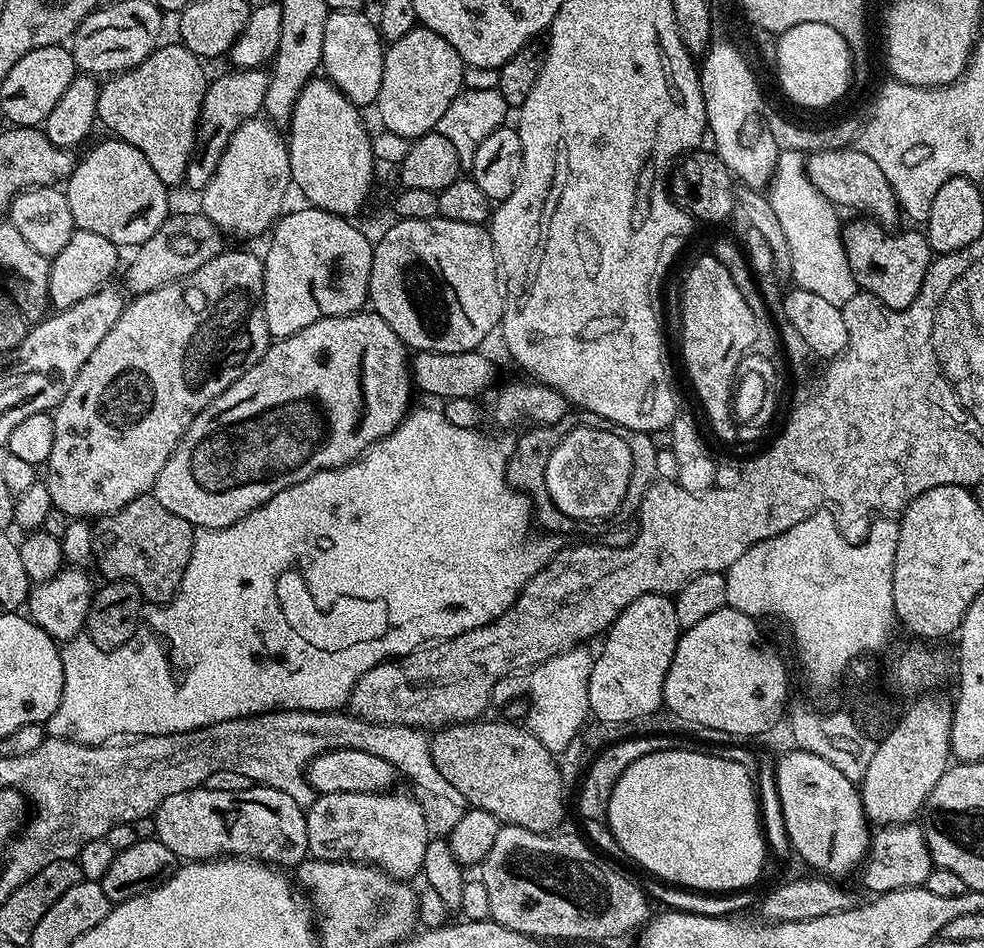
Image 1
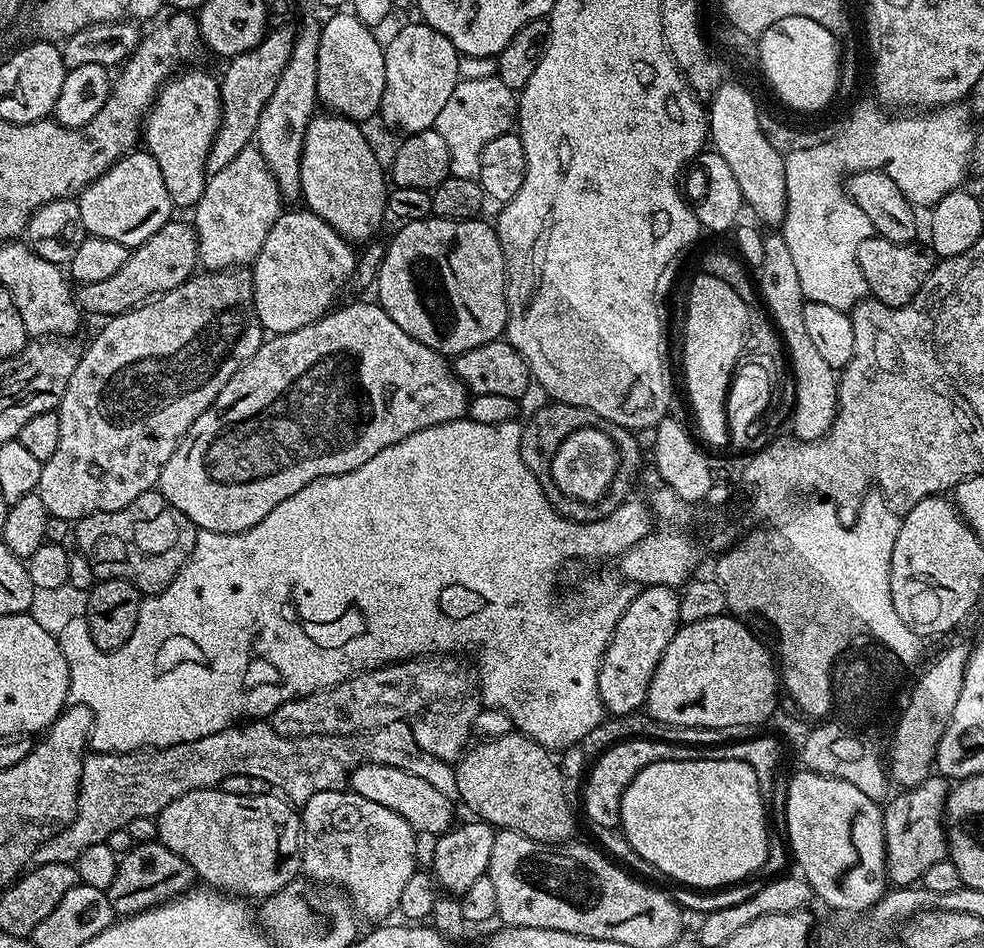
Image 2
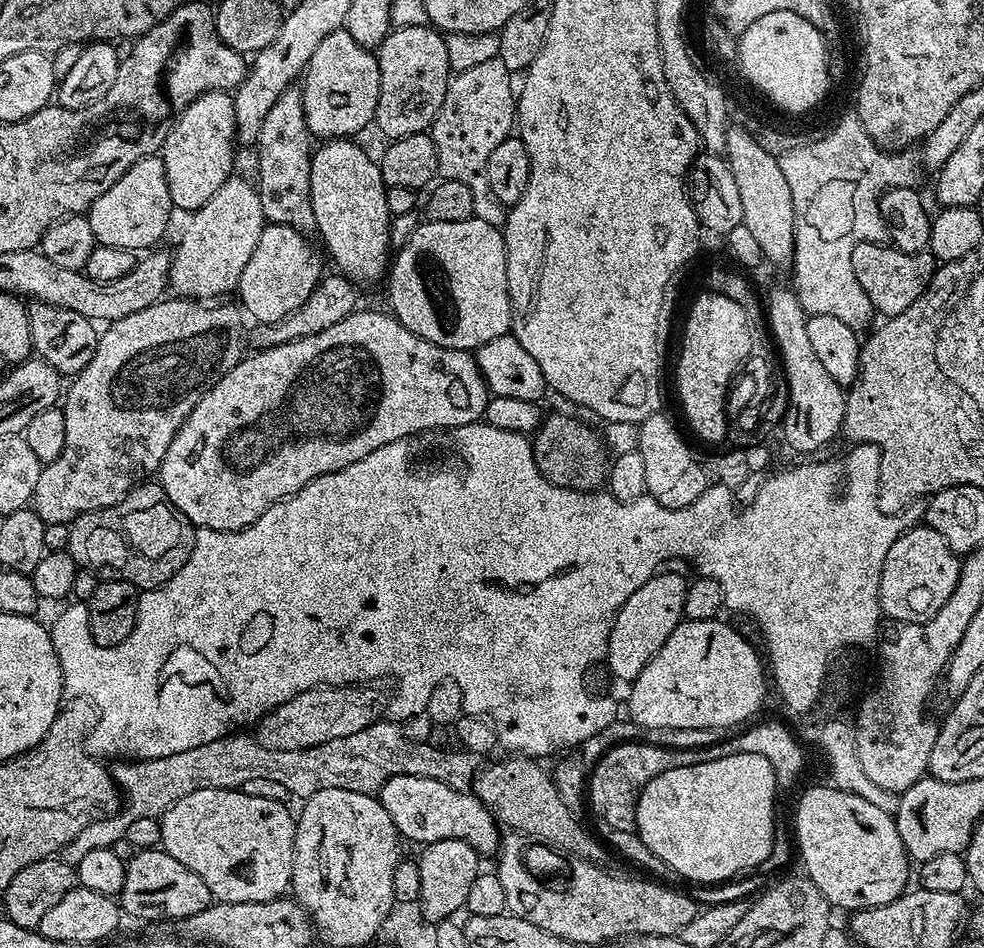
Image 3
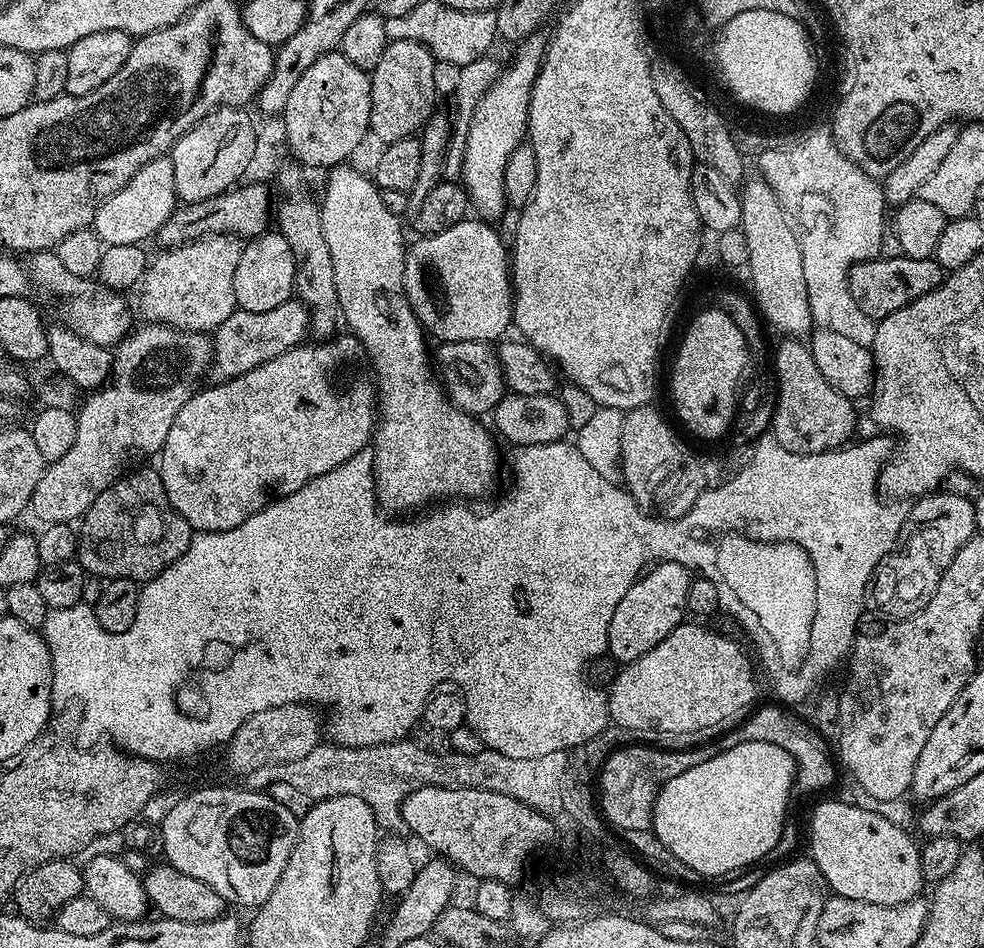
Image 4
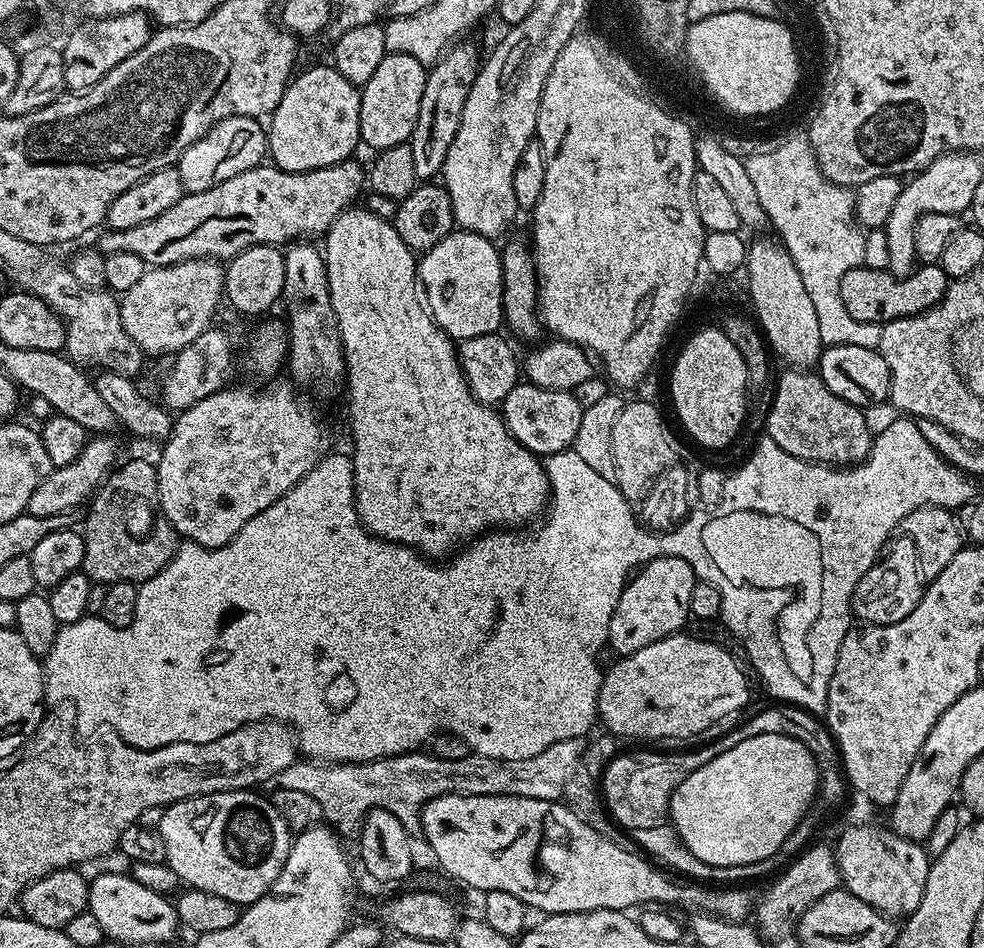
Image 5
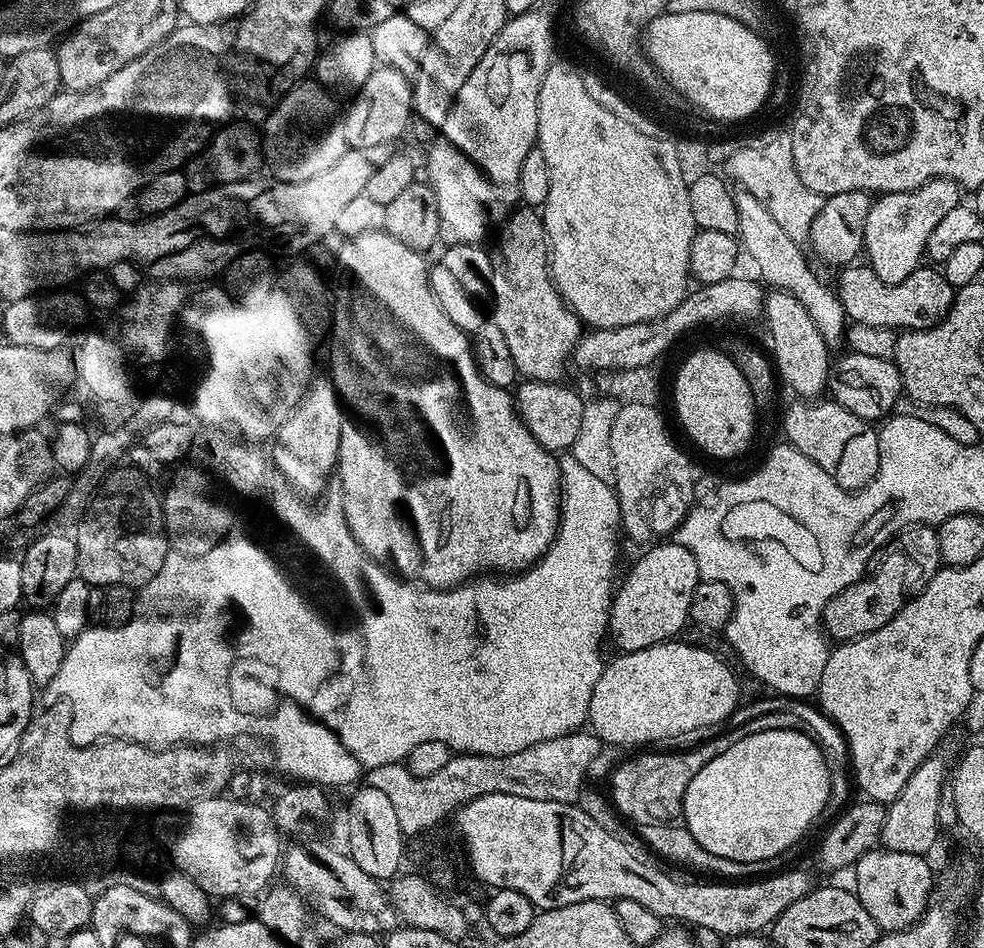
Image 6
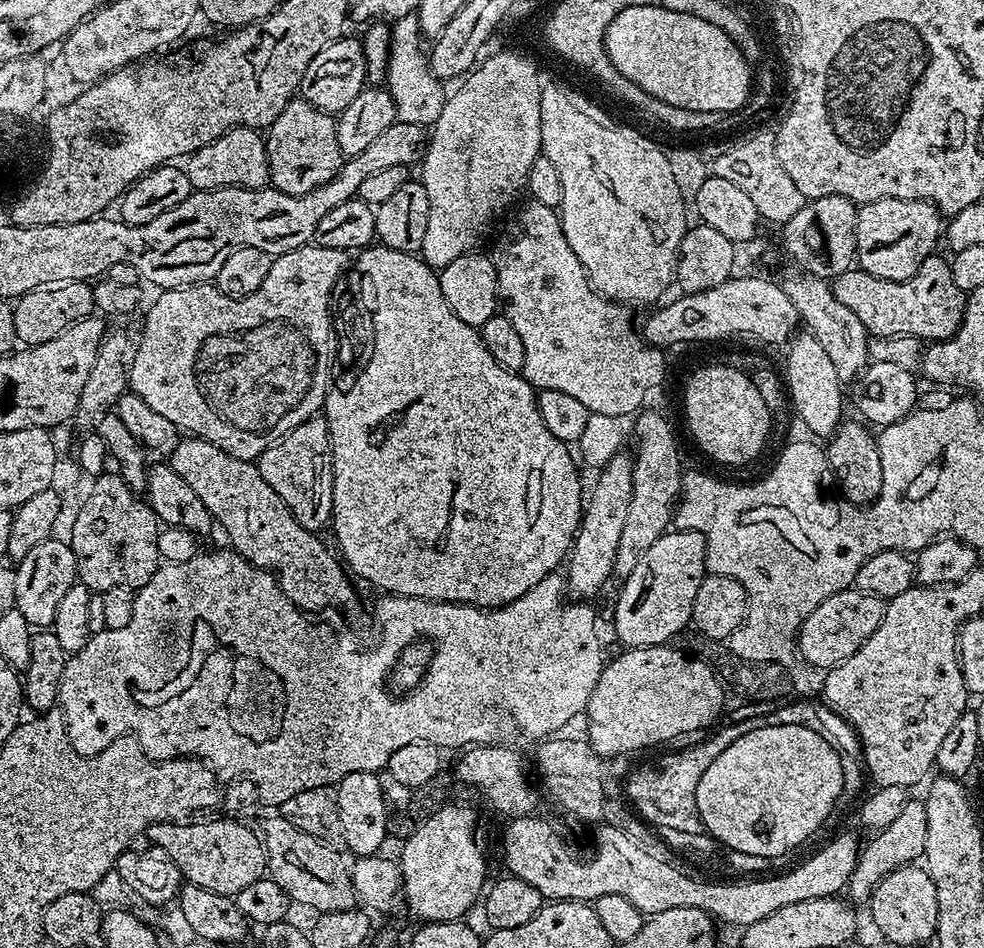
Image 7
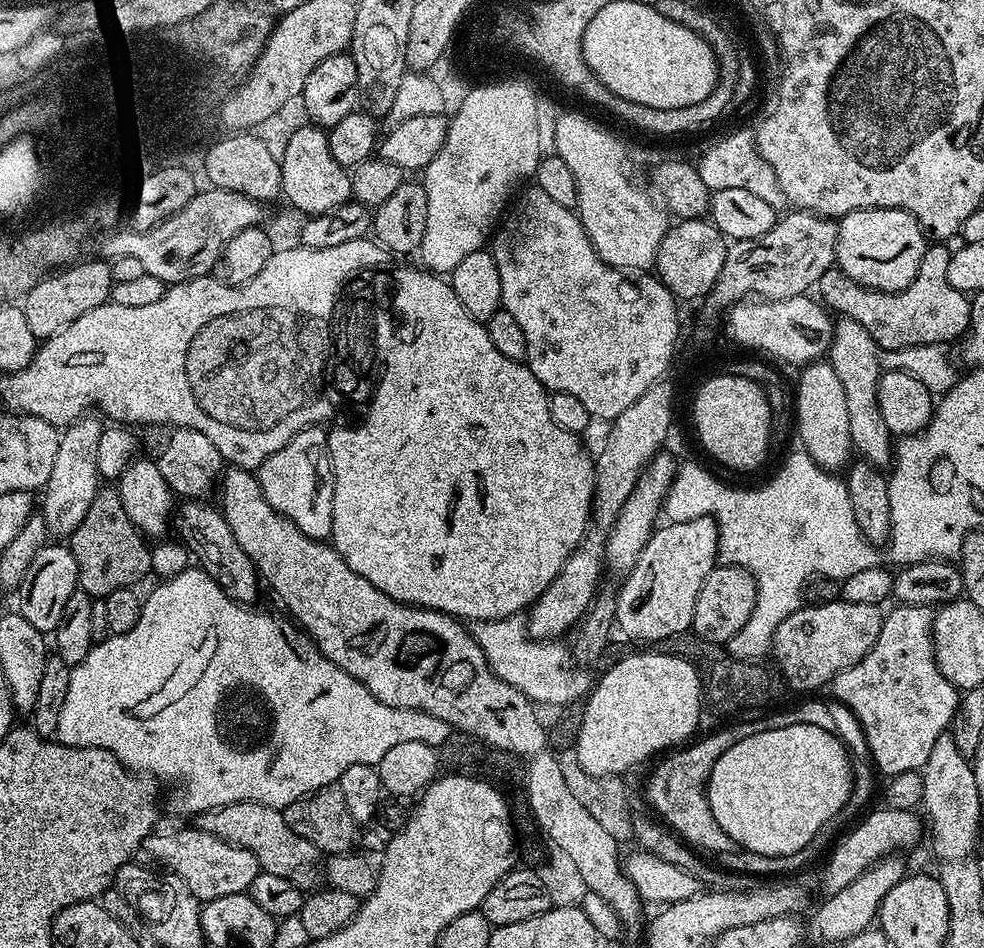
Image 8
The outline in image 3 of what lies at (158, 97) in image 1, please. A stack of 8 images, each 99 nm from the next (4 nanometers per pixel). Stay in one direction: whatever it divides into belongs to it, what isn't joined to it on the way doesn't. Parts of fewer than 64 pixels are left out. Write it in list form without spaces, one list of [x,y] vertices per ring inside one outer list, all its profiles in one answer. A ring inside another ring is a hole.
[[[207,92],[194,98],[194,102],[190,102],[190,106],[186,106],[186,110],[182,110],[176,117],[162,149],[166,182],[173,209],[180,211],[181,208],[185,214],[191,214],[198,211],[206,202],[210,202],[210,198],[214,198],[217,190],[233,175],[232,159],[235,158],[236,151],[238,145],[232,96],[228,92]]]

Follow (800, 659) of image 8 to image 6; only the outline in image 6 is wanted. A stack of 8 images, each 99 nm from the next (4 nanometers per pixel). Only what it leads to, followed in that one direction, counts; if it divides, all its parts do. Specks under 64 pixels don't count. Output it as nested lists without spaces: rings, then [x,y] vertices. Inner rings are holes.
[[[899,558],[893,560],[893,564],[882,565],[872,577],[869,575],[846,586],[846,590],[839,592],[826,606],[822,627],[833,641],[857,640],[859,636],[886,626],[886,622],[890,622],[898,614],[898,610],[906,603],[904,561]]]

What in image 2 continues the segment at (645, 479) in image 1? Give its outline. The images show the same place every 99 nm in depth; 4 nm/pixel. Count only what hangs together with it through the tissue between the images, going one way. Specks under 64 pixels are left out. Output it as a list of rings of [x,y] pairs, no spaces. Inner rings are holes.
[[[559,402],[544,403],[548,404],[542,405],[528,421],[526,419],[523,421],[520,429],[520,453],[522,454],[522,462],[526,462],[530,474],[534,474],[534,478],[538,478],[538,482],[555,512],[565,511],[566,506],[564,505],[566,505],[566,500],[552,480],[551,460],[554,458],[554,454],[563,440],[567,438],[568,433],[572,431],[593,428],[594,430],[608,433],[619,447],[619,459],[622,461],[623,475],[632,476],[635,474],[636,467],[640,464],[642,451],[637,440],[637,433],[633,429],[612,424],[606,418],[594,414],[594,410],[586,410],[582,406],[561,404]]]

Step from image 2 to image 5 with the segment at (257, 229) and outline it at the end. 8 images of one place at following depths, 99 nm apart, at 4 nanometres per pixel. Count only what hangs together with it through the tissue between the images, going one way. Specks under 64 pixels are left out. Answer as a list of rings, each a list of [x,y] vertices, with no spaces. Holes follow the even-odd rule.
[[[211,258],[203,260],[183,260],[170,266],[161,268],[152,266],[146,274],[130,290],[126,290],[120,297],[120,313],[122,326],[130,338],[139,346],[141,353],[170,352],[177,354],[184,347],[189,346],[208,328],[213,327],[216,316],[216,307],[222,304],[224,290],[224,268]]]

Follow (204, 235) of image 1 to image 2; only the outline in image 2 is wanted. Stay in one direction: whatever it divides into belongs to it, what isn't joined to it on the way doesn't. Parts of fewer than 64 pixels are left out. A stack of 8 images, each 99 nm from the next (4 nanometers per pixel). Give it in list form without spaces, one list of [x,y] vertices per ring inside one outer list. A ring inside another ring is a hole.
[[[173,218],[153,236],[146,238],[146,242],[131,249],[126,266],[122,266],[118,274],[110,274],[110,278],[102,282],[79,285],[78,303],[85,313],[93,312],[103,318],[121,316],[123,312],[147,304],[185,284],[197,271],[199,258],[195,227],[191,223],[183,224],[179,218]]]

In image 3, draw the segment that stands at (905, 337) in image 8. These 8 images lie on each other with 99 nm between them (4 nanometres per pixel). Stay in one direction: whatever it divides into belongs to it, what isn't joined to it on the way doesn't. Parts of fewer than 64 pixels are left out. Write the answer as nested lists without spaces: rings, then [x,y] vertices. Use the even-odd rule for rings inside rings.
[[[861,242],[851,250],[854,278],[858,278],[858,286],[862,286],[866,298],[870,298],[873,309],[879,315],[881,312],[881,317],[884,318],[902,314],[902,310],[911,306],[924,293],[926,286],[930,286],[938,267],[936,257],[928,250],[903,252],[884,242]]]

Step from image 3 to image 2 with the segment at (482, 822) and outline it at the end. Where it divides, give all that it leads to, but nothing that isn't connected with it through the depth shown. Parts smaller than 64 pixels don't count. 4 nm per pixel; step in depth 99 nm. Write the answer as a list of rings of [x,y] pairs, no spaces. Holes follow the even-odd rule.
[[[359,764],[352,771],[350,788],[351,791],[362,794],[362,798],[366,798],[370,802],[378,802],[378,806],[386,806],[402,818],[406,818],[406,822],[410,822],[410,826],[418,834],[429,832],[429,837],[435,838],[453,827],[453,801],[449,797],[438,794],[438,790],[434,790],[434,786],[430,786],[430,782],[418,778],[418,774],[410,774],[406,770],[398,770],[394,766]]]

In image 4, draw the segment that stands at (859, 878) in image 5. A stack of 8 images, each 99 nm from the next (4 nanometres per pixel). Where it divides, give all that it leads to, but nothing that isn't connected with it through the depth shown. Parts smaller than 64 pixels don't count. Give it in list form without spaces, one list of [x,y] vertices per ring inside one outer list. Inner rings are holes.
[[[824,800],[813,810],[812,825],[808,828],[808,836],[812,839],[810,859],[818,866],[825,885],[835,895],[878,906],[898,906],[917,899],[921,895],[920,887],[926,884],[920,865],[921,845],[915,844],[904,832],[903,827],[886,821],[881,814],[860,808],[855,802]]]

